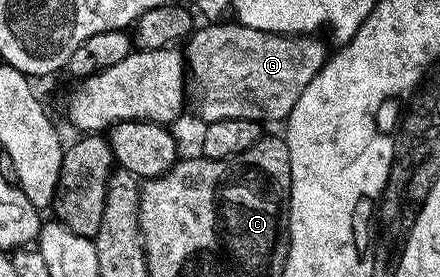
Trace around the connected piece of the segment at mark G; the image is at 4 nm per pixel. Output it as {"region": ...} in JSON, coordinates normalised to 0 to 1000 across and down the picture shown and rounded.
{"region":[[[539,79],[514,83],[461,83],[461,101],[452,97],[427,144],[432,202],[450,227],[450,289],[459,300],[461,437],[543,422],[589,440],[648,437],[664,383],[682,368],[691,310],[739,238],[739,166],[705,123],[641,126],[568,105]]]}

